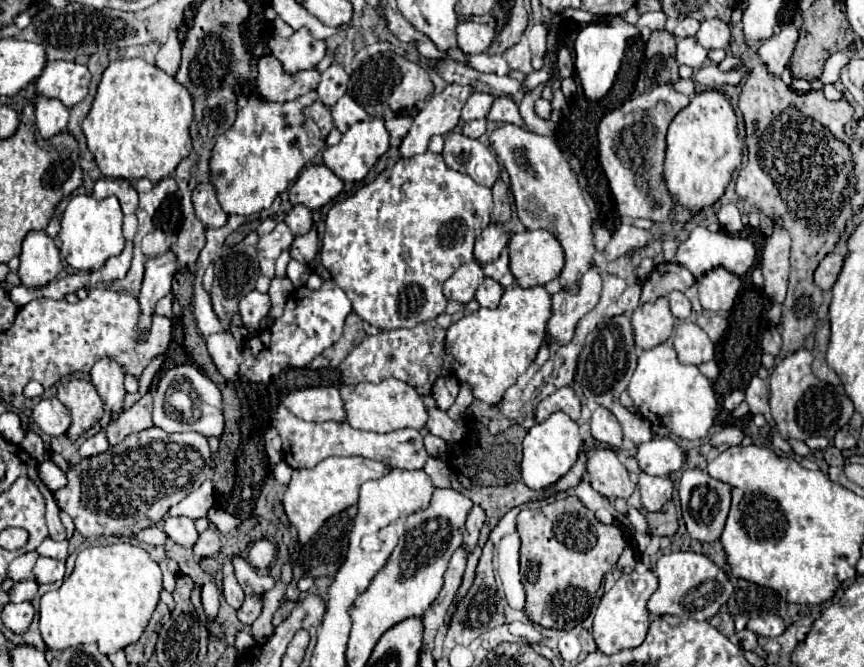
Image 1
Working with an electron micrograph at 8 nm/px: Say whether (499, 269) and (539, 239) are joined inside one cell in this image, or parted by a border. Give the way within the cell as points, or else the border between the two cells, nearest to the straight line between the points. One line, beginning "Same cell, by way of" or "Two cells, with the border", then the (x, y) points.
Two cells, with the border (508, 247), (510, 269), (513, 273), (514, 279)

